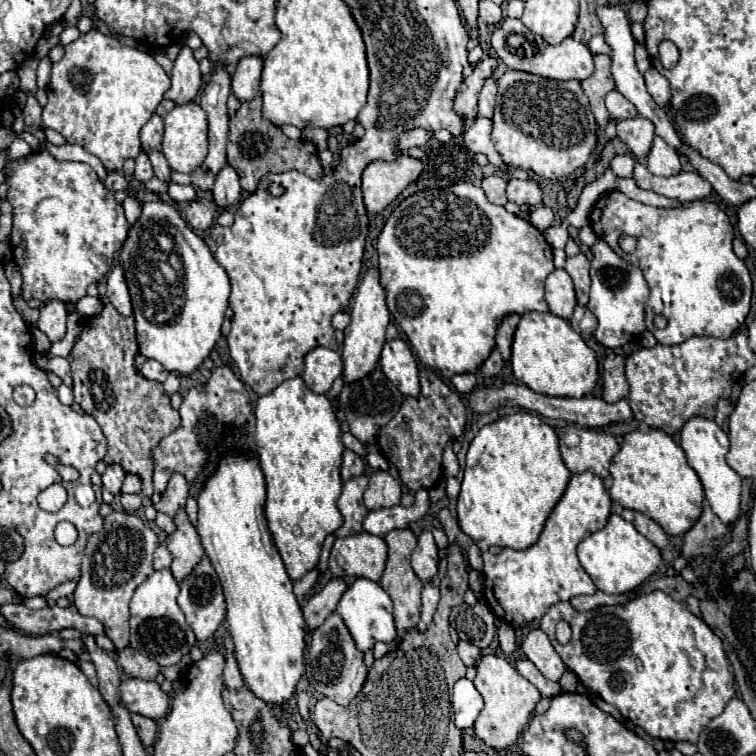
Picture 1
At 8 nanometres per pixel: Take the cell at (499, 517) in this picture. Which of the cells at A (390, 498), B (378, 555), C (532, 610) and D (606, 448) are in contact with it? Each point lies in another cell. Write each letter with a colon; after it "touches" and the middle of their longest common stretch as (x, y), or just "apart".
A: apart
B: apart
C: touches (544, 523)
D: touches (560, 453)

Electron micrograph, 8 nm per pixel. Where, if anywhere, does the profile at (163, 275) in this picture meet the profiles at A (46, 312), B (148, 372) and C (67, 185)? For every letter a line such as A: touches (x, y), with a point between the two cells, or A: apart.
A: apart
B: touches (159, 363)
C: touches (122, 243)

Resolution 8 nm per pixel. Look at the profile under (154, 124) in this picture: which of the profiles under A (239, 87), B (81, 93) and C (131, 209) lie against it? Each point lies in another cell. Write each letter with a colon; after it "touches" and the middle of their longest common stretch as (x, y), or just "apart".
A: apart
B: touches (141, 128)
C: apart

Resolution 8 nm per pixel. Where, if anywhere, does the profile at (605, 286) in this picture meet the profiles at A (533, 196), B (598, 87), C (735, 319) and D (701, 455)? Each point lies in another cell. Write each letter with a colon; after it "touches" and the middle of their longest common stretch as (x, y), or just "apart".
A: apart
B: apart
C: touches (619, 255)
D: apart

